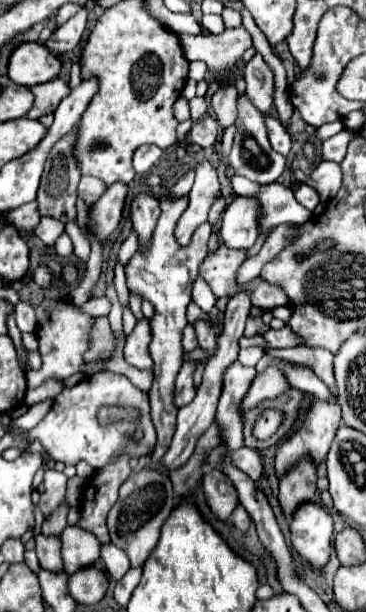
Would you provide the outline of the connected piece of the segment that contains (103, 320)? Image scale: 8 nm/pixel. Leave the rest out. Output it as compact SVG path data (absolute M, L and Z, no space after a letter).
M96 317L94 319L94 345L90 345L92 349L88 349L84 361L90 363L90 361L96 361L100 357L108 357L112 353L112 347L114 347L114 337L110 333L110 323L108 323L108 317Z

